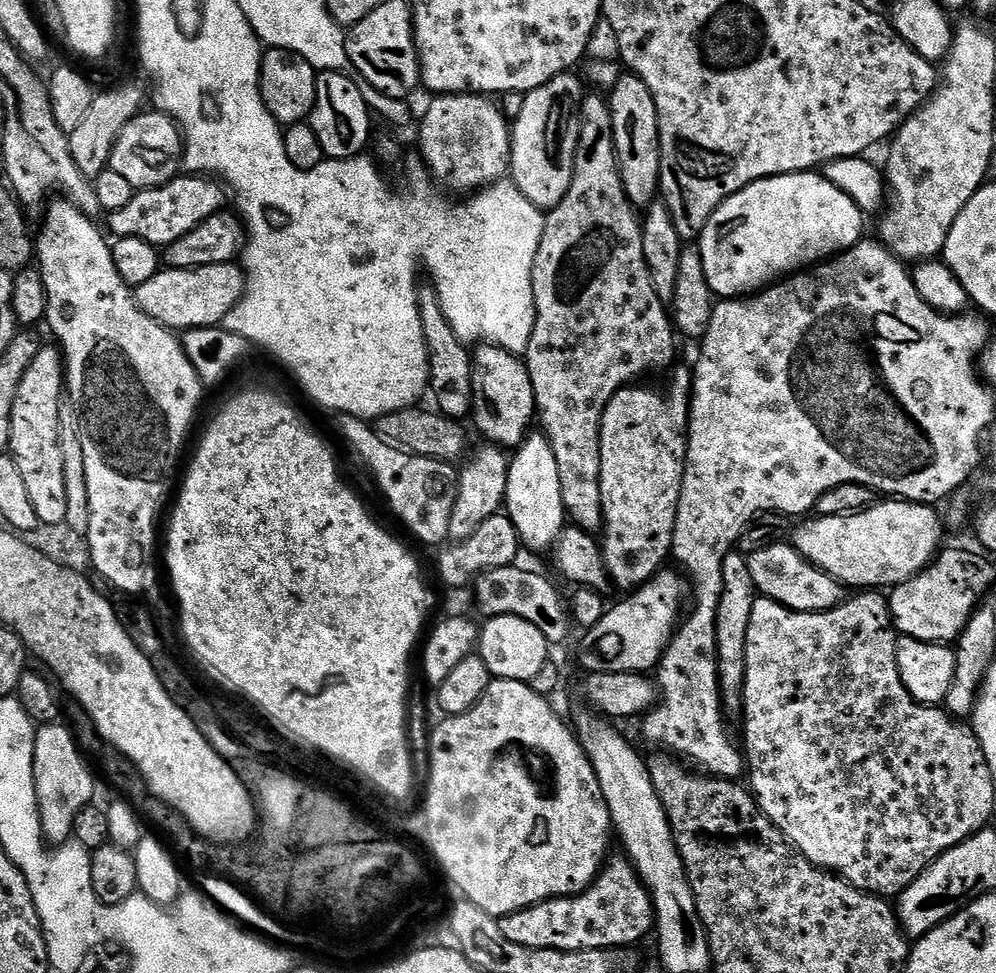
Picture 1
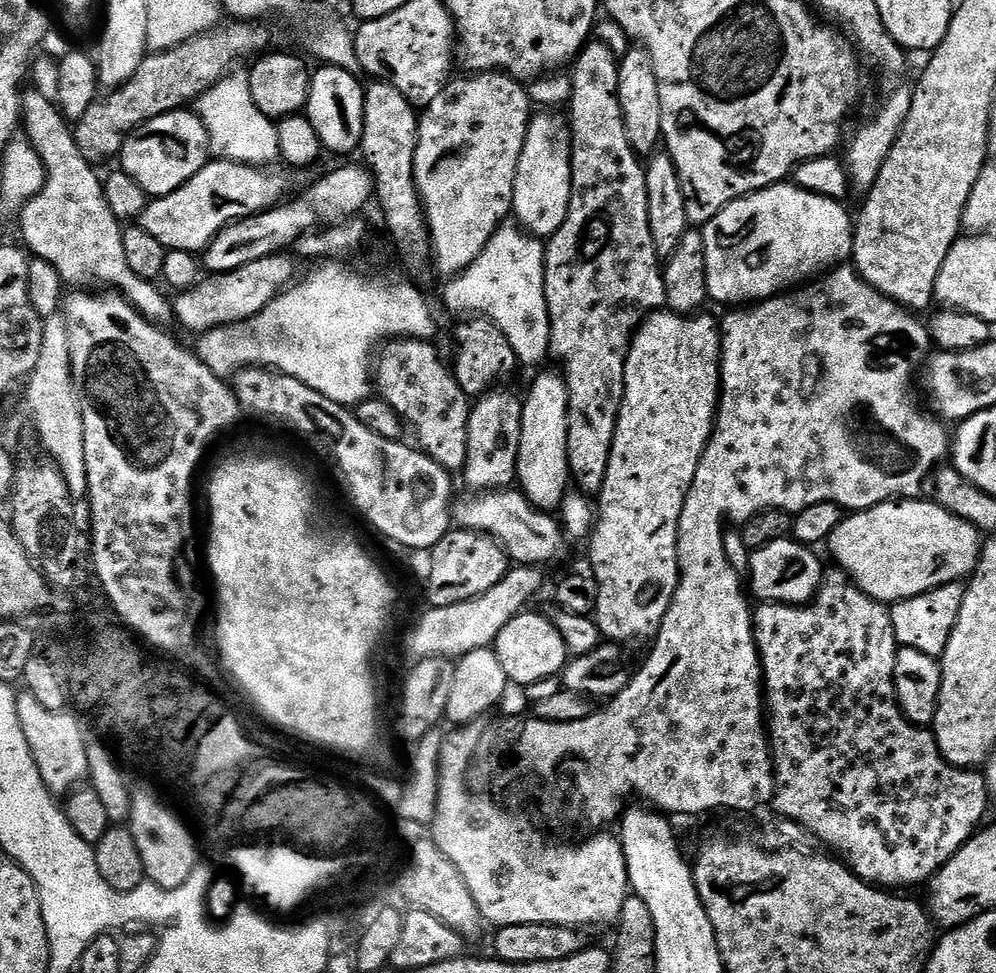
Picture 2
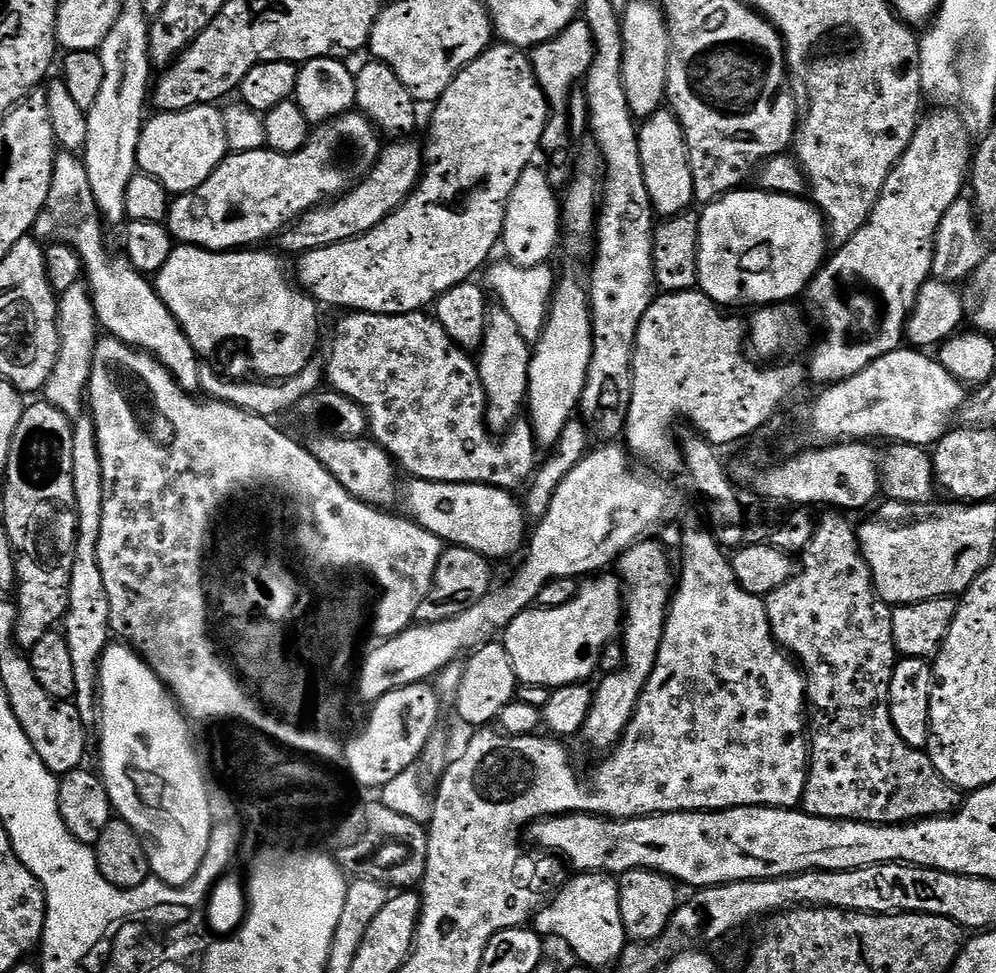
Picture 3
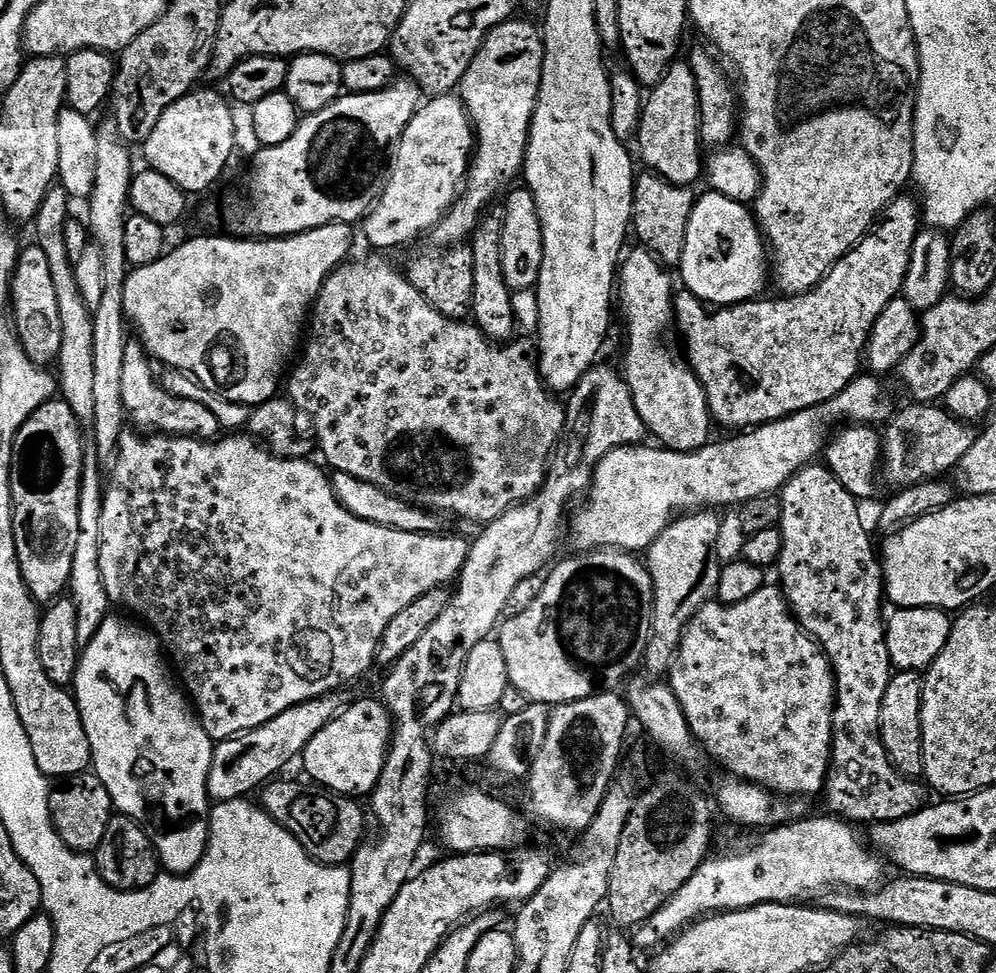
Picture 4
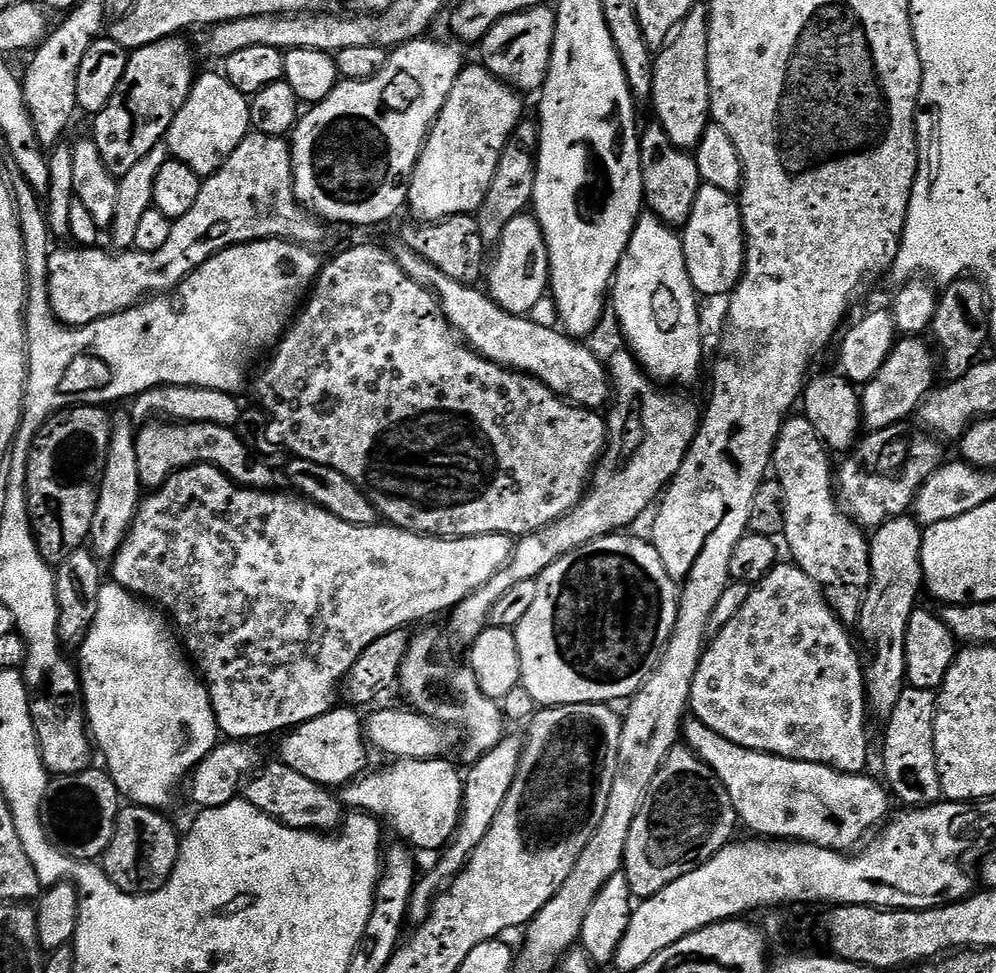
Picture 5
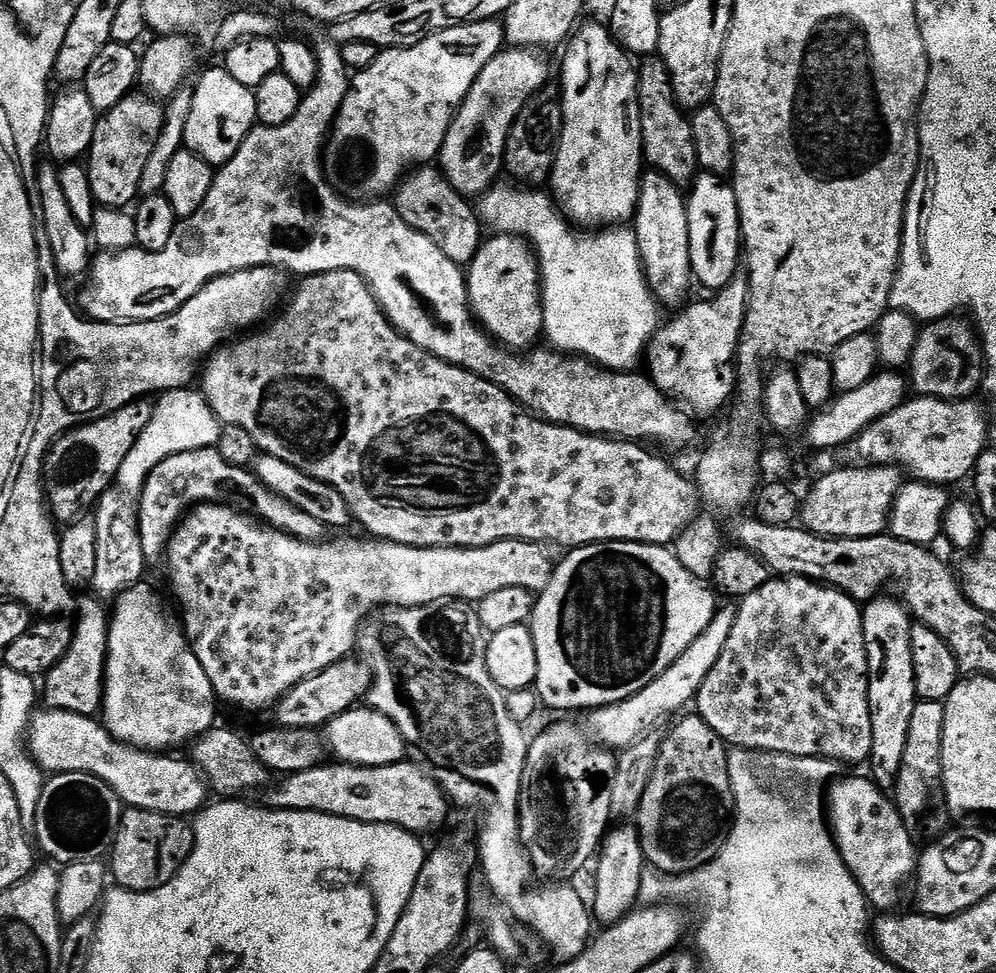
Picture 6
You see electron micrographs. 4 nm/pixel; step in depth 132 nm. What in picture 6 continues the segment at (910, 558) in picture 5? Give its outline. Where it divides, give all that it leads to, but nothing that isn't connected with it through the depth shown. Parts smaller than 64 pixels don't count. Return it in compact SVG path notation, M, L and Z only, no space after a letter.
M873 598L863 605L862 634L866 646L866 670L868 671L868 701L870 702L870 734L872 745L868 755L867 767L872 767L870 778L880 787L881 792L891 793L896 787L896 778L900 773L902 754L906 752L906 734L910 728L910 714L917 702L914 690L914 658L910 650L910 630L914 623L903 603Z

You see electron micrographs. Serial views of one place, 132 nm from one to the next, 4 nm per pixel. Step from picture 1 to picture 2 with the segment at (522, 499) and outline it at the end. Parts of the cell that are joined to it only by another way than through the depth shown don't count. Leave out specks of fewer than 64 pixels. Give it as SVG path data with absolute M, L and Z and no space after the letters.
M541 371L523 397L522 442L518 450L516 480L519 491L535 506L545 510L559 509L570 492L568 471L568 388L559 371Z

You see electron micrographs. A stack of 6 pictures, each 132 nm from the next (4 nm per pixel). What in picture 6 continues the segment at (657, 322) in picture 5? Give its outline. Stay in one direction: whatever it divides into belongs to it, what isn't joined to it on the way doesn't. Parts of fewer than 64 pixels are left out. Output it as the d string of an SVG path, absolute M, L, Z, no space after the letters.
M648 170L640 177L634 231L644 277L648 280L648 288L652 291L657 305L665 309L679 309L685 303L684 295L688 292L688 280L690 284L692 276L688 206L685 193L661 172Z

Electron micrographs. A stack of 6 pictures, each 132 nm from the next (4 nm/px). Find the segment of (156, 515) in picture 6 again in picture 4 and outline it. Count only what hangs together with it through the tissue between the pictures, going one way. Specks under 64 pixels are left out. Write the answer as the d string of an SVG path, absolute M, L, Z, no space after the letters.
M129 339L126 358L122 362L122 392L124 411L137 424L137 429L166 436L194 436L197 440L213 441L221 435L222 425L218 417L202 402L178 397L163 387L155 372L153 361L139 339Z

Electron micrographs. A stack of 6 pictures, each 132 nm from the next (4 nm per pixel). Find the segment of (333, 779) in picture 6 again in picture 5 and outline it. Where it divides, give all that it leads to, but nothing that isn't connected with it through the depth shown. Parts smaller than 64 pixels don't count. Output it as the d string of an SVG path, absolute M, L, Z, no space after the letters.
M433 758L430 760L397 759L389 764L392 765L389 768L382 769L381 772L369 771L353 780L352 783L343 785L339 789L339 803L343 807L345 804L348 810L371 814L383 821L385 825L390 824L393 830L401 836L397 837L405 845L416 850L421 848L424 852L439 853L452 839L452 835L456 833L456 827L460 824L460 811L464 809L464 776L462 772L459 772L448 761L448 758Z

